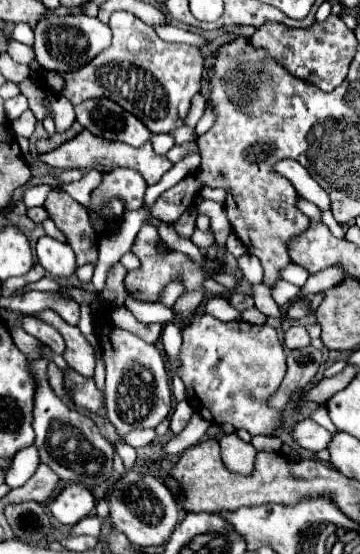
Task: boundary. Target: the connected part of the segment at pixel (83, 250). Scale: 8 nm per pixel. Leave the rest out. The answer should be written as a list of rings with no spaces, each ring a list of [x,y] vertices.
[[[60,188],[50,191],[44,203],[50,218],[66,236],[66,242],[76,254],[76,264],[84,266],[98,260],[98,240],[96,232],[90,226],[88,210],[78,204],[68,192]]]

